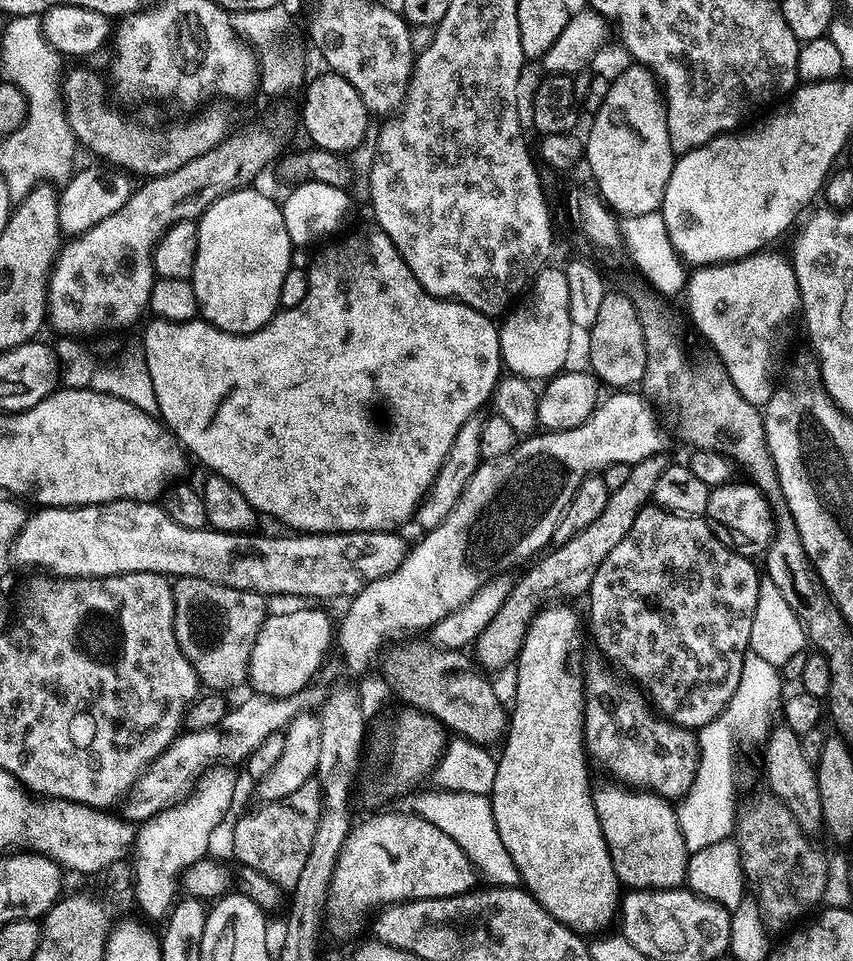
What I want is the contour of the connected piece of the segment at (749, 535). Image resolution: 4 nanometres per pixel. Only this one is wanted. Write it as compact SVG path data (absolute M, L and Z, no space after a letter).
M729 482L713 487L708 493L706 519L712 533L727 548L749 558L763 557L776 537L776 517L772 514L772 504L764 491L751 482Z

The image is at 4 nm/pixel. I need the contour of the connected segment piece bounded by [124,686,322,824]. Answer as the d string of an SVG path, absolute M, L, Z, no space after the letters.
M309 686L295 692L294 695L284 697L253 693L252 697L240 703L238 707L235 705L229 711L224 730L219 728L181 733L163 752L165 756L172 756L172 760L168 760L168 780L164 780L164 784L156 784L152 792L148 792L148 788L144 788L143 782L138 780L125 803L125 806L127 805L125 817L136 824L147 821L161 809L174 803L182 803L193 793L197 779L203 777L208 771L218 768L218 765L236 766L247 763L249 757L270 734L285 731L295 717L309 711L312 708L310 706L317 707L321 703L322 697L320 698L315 688Z

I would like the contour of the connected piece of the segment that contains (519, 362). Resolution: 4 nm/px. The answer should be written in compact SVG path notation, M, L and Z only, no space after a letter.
M545 266L541 268L539 273L533 276L530 281L531 292L532 300L526 301L524 308L517 310L516 316L509 315L507 317L507 319L509 318L508 324L501 323L499 325L500 358L509 373L522 376L529 382L537 382L536 380L544 382L556 376L565 367L563 366L564 355L572 348L574 329L570 318L570 285L563 267Z

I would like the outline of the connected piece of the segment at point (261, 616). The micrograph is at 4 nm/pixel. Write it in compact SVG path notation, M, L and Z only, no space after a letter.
M182 576L172 584L174 626L178 646L194 666L203 687L221 694L248 680L254 644L266 619L265 597L210 582L201 576Z

